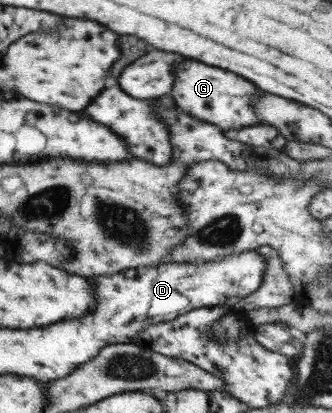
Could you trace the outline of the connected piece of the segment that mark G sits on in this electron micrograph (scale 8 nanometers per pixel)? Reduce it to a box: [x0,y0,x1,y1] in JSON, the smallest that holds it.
[170,60,258,132]

